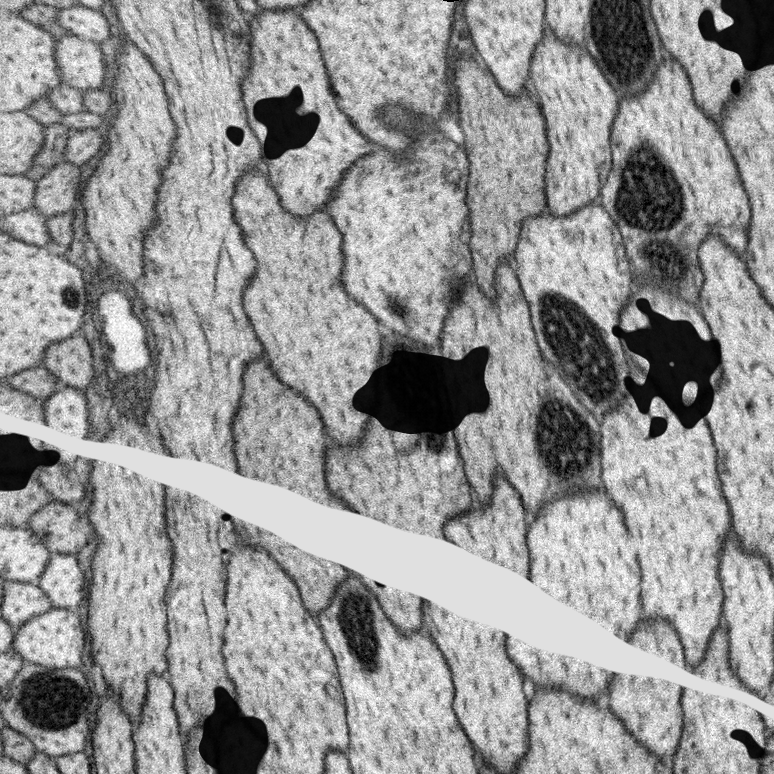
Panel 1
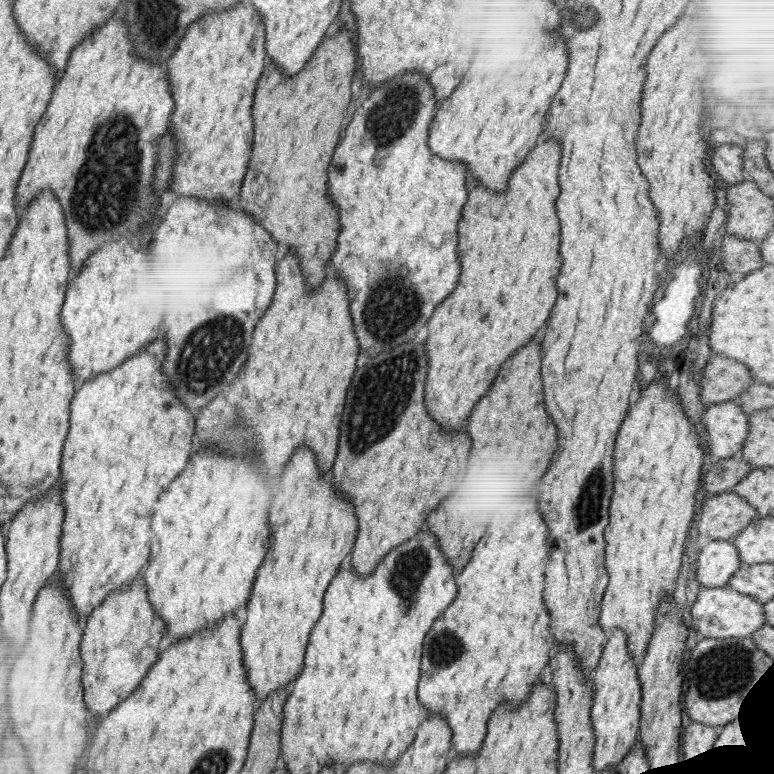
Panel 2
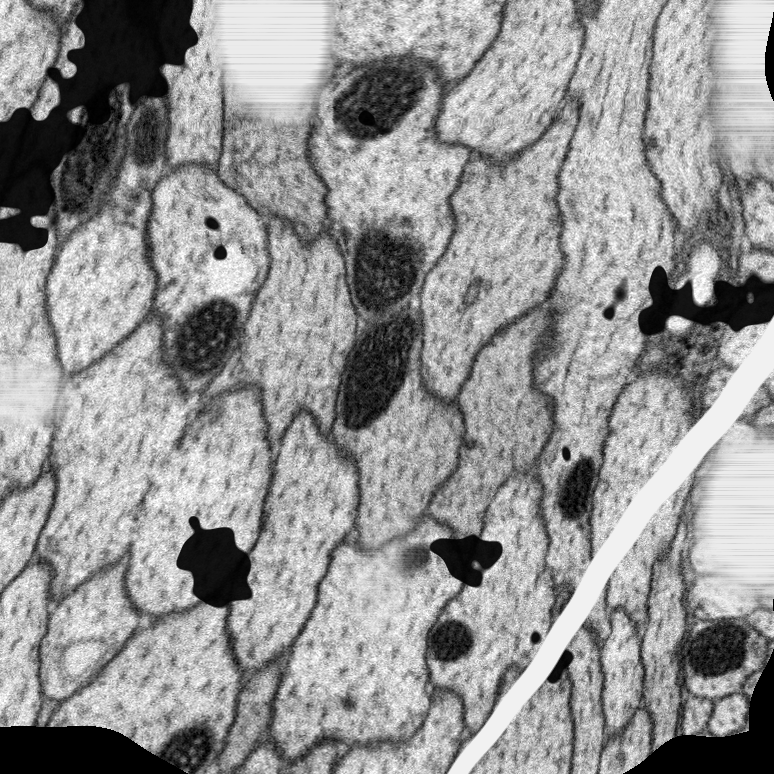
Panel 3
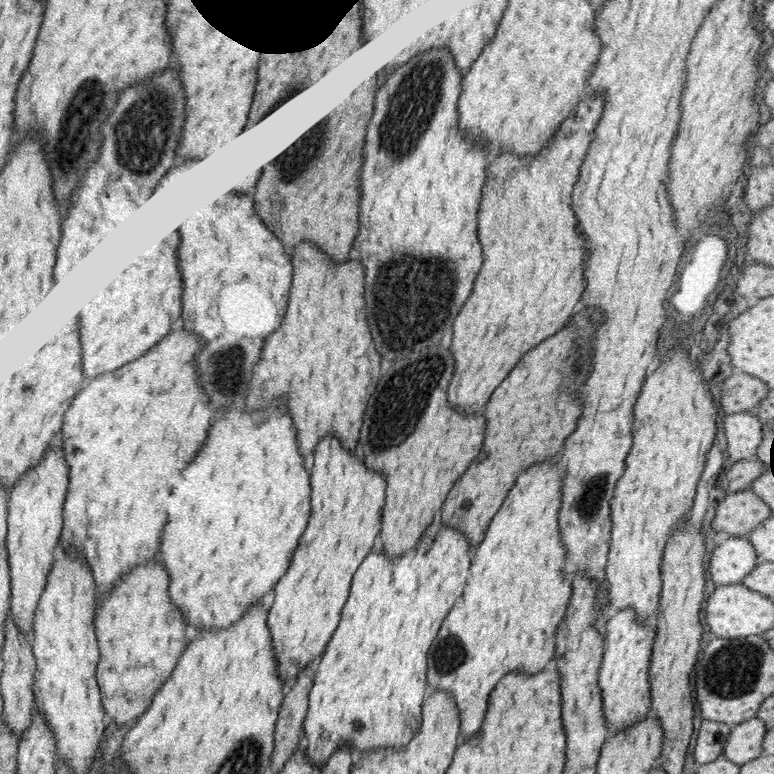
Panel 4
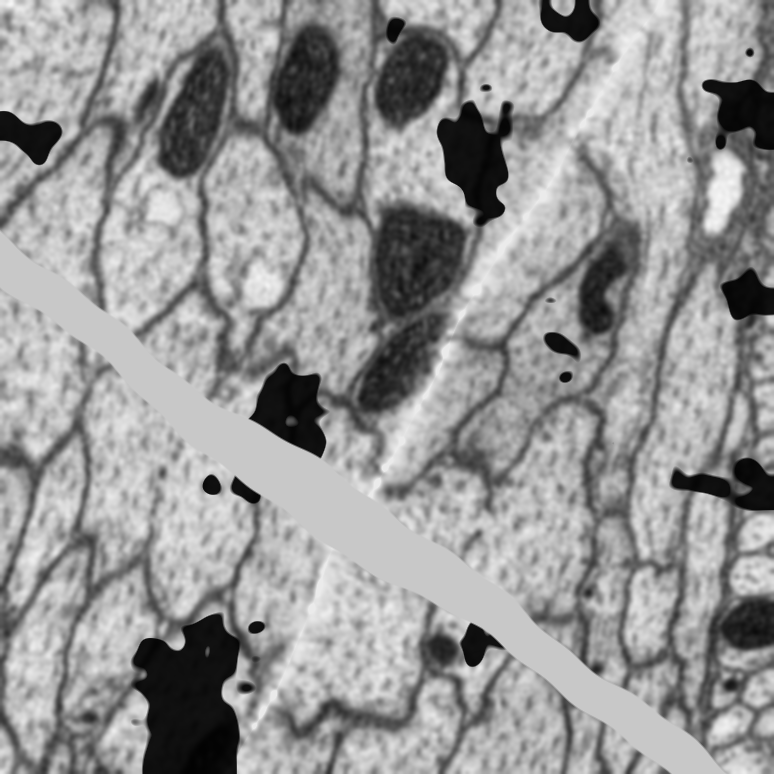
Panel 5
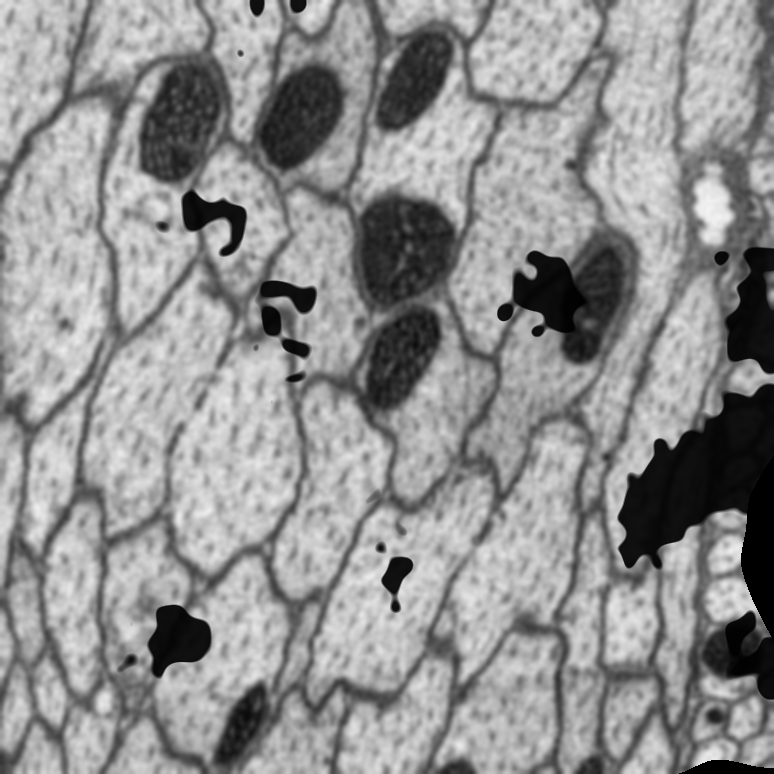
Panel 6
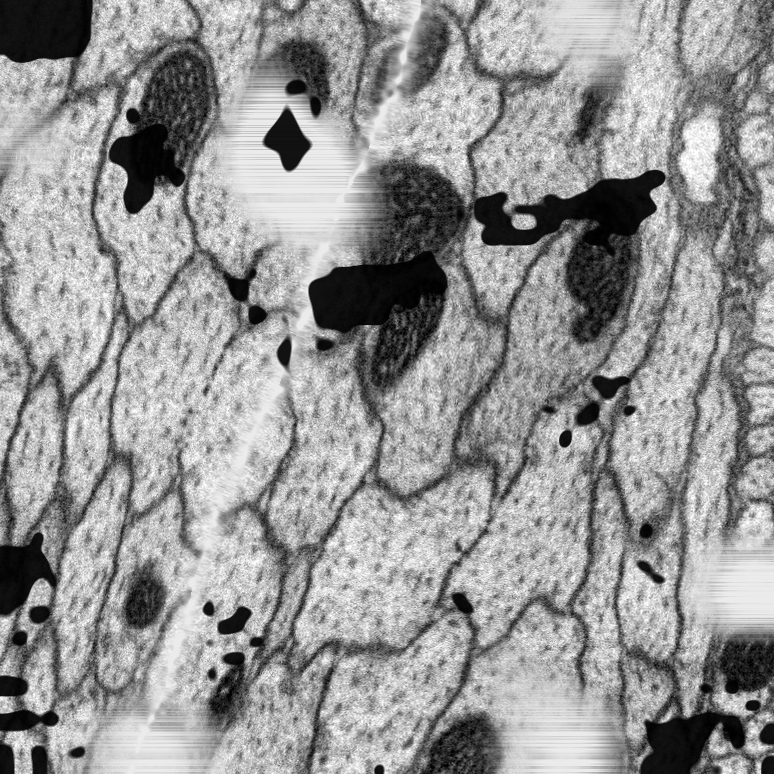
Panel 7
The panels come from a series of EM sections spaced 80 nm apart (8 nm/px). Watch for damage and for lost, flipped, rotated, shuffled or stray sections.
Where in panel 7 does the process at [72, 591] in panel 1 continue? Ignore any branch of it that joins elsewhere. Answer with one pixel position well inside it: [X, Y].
[756, 525]

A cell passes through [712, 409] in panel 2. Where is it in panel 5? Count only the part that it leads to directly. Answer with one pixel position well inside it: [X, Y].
[771, 401]

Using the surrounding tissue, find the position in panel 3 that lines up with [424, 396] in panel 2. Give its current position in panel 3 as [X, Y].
[414, 379]

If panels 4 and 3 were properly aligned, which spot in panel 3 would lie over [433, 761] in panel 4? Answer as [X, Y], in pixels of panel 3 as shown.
[438, 744]

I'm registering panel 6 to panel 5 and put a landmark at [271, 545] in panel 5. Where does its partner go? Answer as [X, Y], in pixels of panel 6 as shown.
[317, 514]

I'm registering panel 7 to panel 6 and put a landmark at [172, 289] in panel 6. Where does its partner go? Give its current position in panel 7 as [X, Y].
[167, 300]

